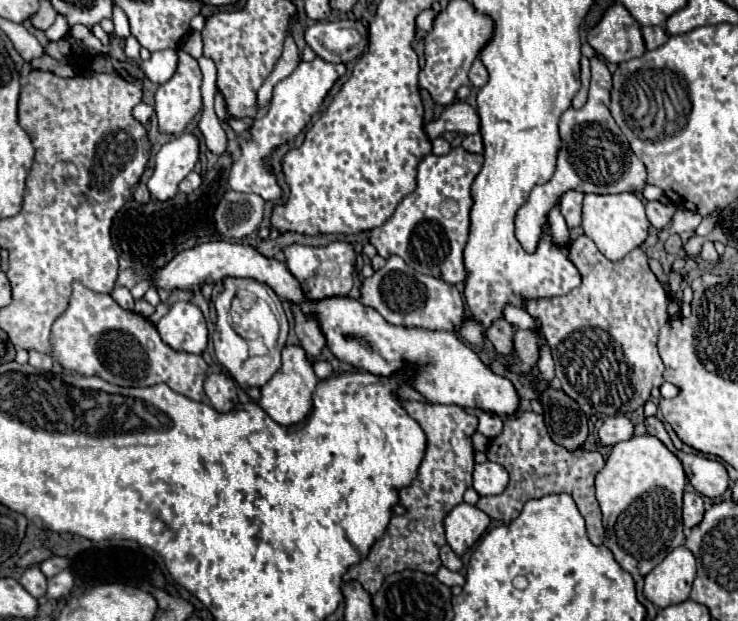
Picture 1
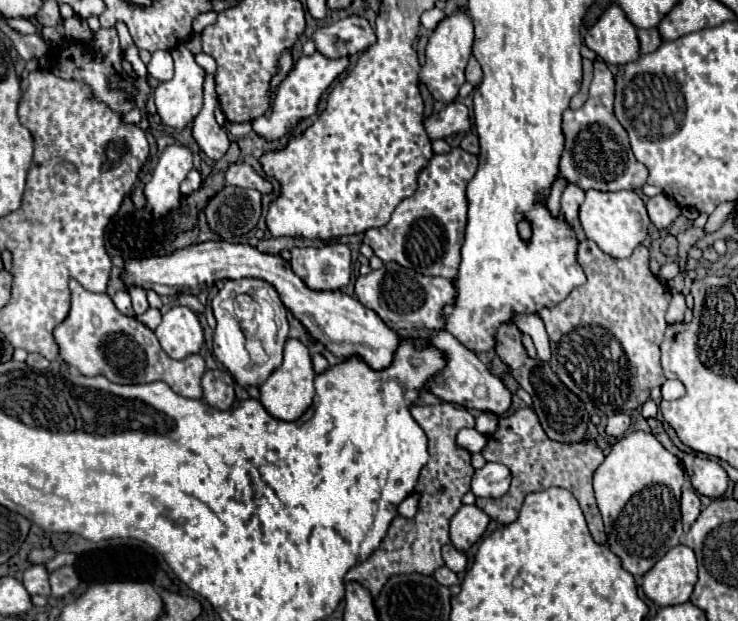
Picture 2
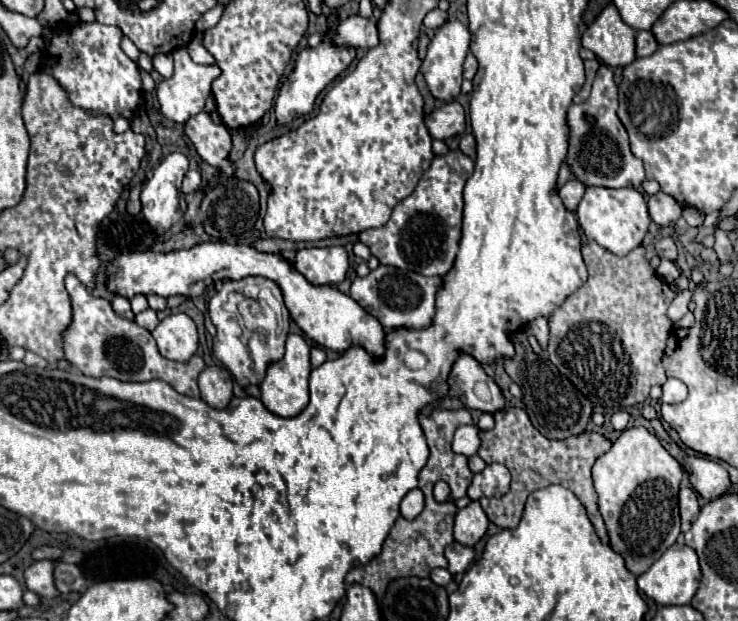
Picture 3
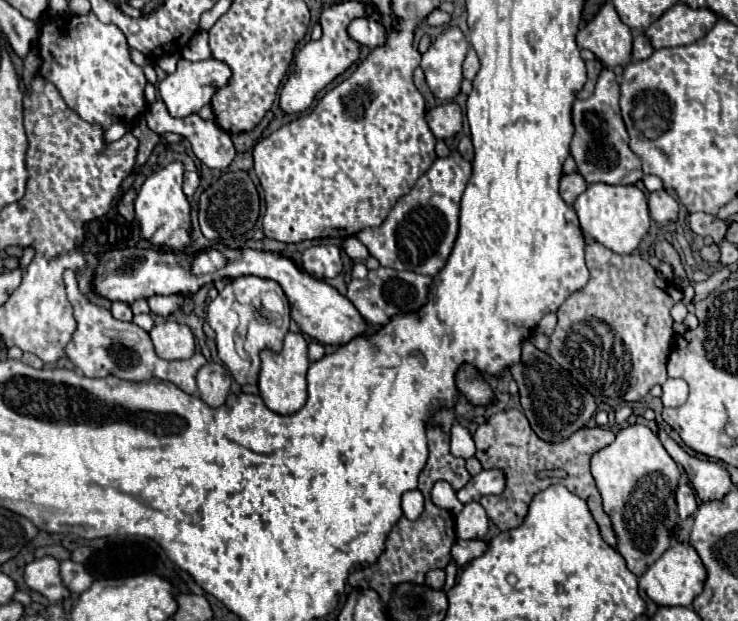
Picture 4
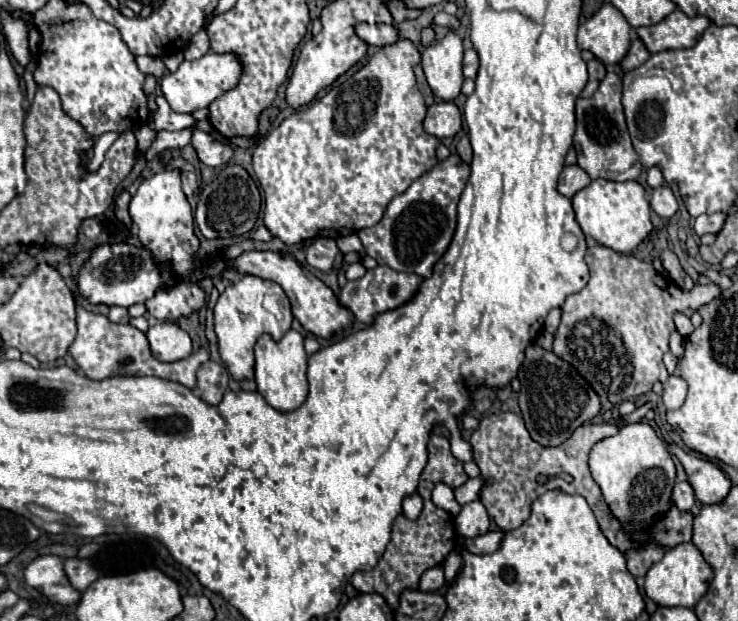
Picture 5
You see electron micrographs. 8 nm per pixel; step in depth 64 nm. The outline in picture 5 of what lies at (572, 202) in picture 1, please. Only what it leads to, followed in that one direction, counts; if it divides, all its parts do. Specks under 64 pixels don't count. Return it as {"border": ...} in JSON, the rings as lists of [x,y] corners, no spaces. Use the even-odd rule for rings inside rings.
{"border":[[[564,166],[558,182],[558,192],[566,198],[572,198],[576,192],[586,188],[592,180],[580,166]]]}

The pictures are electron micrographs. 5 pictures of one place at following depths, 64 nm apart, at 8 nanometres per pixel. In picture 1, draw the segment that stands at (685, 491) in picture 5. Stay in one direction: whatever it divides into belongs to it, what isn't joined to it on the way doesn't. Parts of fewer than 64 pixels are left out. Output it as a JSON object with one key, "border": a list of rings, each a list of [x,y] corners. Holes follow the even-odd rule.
{"border":[[[686,492],[684,494],[682,518],[684,518],[686,528],[694,528],[704,518],[704,502],[702,502],[702,496],[698,492]]]}

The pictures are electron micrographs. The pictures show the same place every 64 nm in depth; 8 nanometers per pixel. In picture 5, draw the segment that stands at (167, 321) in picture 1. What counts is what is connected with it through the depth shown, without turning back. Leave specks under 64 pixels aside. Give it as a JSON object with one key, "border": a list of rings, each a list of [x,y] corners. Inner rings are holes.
{"border":[[[162,322],[152,326],[148,332],[148,342],[152,346],[154,358],[162,362],[176,362],[188,358],[192,352],[192,338],[174,322]]]}

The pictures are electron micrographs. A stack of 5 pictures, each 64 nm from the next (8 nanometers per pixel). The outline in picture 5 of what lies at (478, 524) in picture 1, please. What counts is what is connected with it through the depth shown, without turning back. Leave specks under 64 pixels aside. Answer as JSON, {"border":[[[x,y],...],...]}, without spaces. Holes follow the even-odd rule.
{"border":[[[480,500],[464,504],[460,514],[456,516],[456,528],[458,534],[464,538],[474,538],[474,536],[482,536],[488,532],[490,526],[490,518],[486,508],[482,506]]]}

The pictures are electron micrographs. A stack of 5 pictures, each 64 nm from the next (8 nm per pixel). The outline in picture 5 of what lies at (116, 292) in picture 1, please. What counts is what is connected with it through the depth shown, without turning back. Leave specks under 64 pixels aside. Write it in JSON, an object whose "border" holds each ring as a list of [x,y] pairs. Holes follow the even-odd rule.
{"border":[[[110,306],[108,318],[110,318],[112,322],[118,322],[118,324],[128,324],[128,320],[130,320],[128,310],[126,310],[126,308],[120,308],[120,306]]]}

